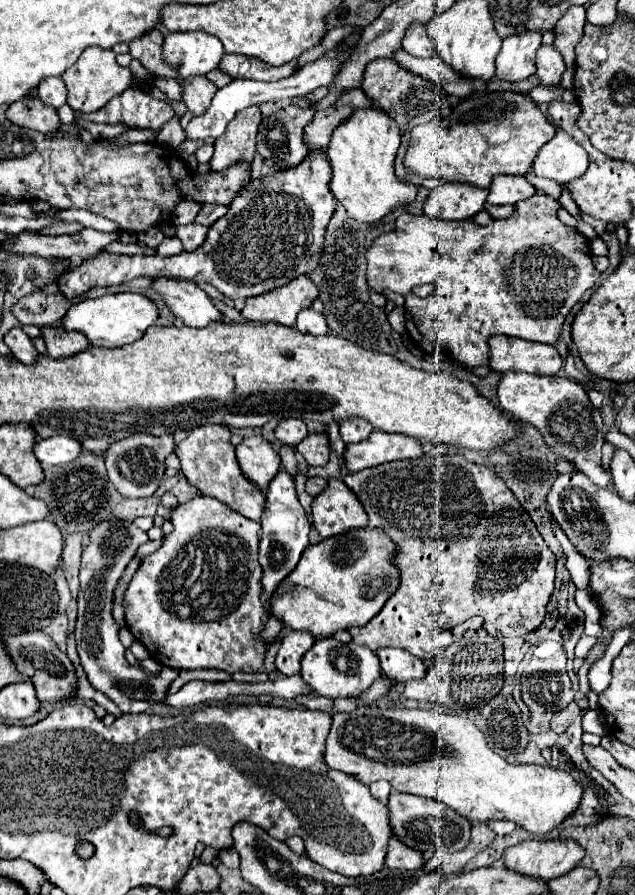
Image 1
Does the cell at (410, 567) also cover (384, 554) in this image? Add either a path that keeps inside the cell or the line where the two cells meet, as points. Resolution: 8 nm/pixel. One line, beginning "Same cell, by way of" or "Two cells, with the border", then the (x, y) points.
Two cells, with the border (397, 592), (400, 586), (400, 568), (397, 566), (395, 558), (398, 556), (399, 547), (390, 539), (387, 532), (382, 531), (382, 528), (376, 528)

